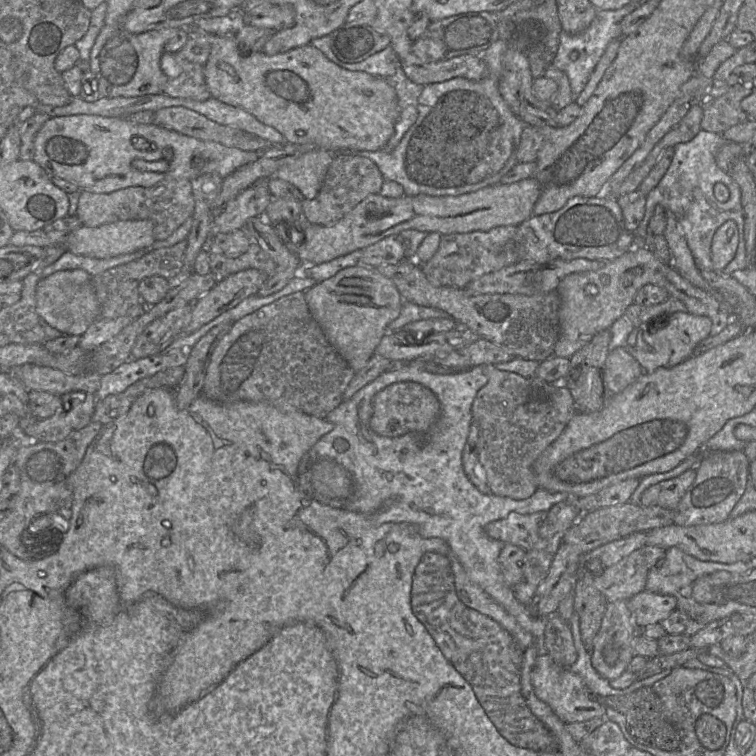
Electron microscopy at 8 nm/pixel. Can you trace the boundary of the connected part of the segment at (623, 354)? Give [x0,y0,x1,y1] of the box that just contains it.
[605,347,644,395]

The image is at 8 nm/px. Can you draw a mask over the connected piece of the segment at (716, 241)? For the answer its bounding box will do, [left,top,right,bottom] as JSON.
[711,220,739,272]

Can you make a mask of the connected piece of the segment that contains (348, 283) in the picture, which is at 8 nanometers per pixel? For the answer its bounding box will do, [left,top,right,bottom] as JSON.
[305,264,403,373]

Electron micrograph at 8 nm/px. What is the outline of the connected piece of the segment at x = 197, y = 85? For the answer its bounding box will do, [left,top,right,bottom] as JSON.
[160,52,211,101]

